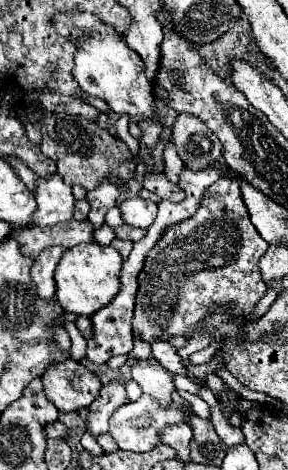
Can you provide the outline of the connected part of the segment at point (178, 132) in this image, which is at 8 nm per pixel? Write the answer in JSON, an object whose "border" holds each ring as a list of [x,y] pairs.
{"border":[[[179,114],[173,124],[173,142],[177,154],[189,170],[203,170],[215,160],[221,160],[223,146],[209,126],[193,114]]]}

